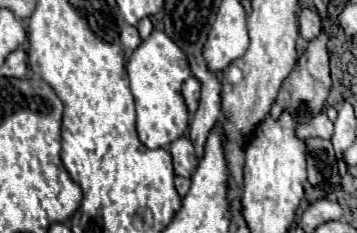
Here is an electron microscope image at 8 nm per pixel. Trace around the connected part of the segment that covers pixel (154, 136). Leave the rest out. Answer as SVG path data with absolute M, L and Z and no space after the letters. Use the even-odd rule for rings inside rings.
M154 30L130 56L126 66L130 90L136 102L136 128L146 148L164 148L188 128L188 108L182 98L182 84L192 74L186 54L160 30Z

